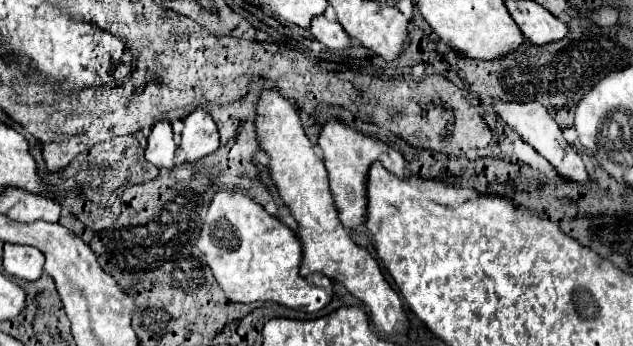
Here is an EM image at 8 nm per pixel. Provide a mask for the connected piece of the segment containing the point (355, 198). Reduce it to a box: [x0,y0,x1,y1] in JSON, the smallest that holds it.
[318,117,406,227]

